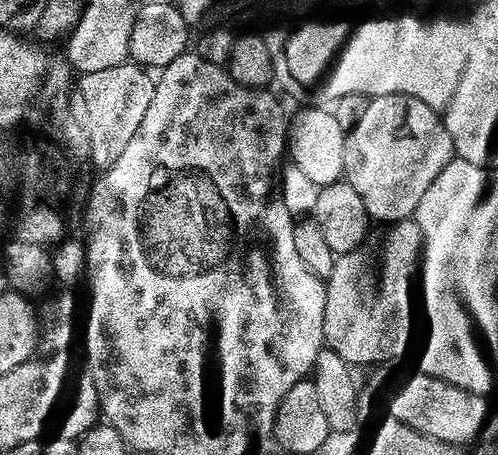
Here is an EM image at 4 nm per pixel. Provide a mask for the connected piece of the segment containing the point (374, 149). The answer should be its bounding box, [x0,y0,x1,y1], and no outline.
[342,95,456,223]

